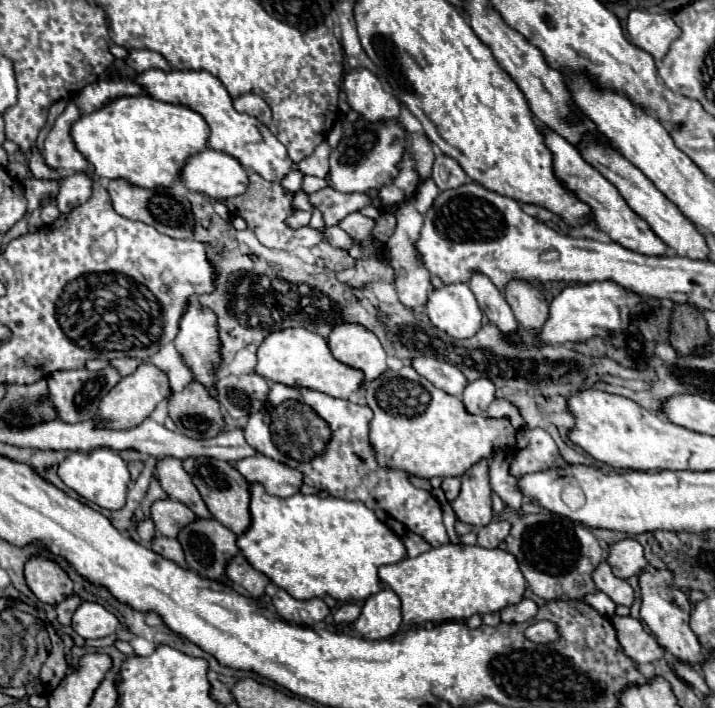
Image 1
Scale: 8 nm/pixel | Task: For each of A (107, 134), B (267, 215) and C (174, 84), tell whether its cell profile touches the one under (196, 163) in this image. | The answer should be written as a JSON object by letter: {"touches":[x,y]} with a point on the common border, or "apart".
{"A":{"touches":[185,161]},"B":{"touches":[245,188]},"C":{"touches":[228,155]}}

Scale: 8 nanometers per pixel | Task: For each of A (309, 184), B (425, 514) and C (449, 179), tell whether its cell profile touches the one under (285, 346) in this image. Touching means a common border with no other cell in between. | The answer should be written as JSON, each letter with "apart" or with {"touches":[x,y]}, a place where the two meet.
{"A":"apart","B":{"touches":[313,389]},"C":"apart"}

